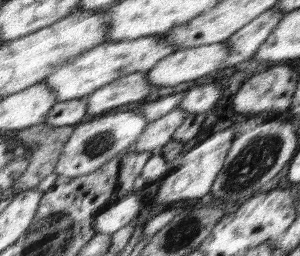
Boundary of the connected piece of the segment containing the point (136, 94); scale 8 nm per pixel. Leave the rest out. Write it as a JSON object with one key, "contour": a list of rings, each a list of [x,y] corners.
{"contour":[[[138,71],[121,78],[115,78],[110,85],[102,86],[95,93],[88,94],[86,116],[90,118],[104,113],[122,109],[131,102],[143,101],[151,92],[155,92],[155,85],[149,85],[147,75]]]}

